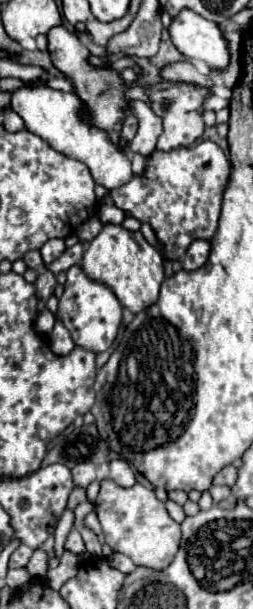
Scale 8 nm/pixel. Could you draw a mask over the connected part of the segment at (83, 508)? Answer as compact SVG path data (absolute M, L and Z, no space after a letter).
M81 502L73 512L75 512L75 522L73 522L73 526L81 526L83 524L83 520L85 520L85 516L89 514L93 510L93 504L91 502Z

